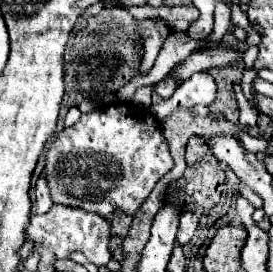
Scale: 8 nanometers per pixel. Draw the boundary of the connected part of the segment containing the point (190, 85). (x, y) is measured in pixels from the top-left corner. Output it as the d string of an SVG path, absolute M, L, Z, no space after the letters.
M210 72L192 74L192 78L184 80L170 98L152 106L152 114L156 116L158 122L162 122L166 116L170 116L176 110L188 110L198 104L210 106L214 98L216 98L216 82L210 76Z

